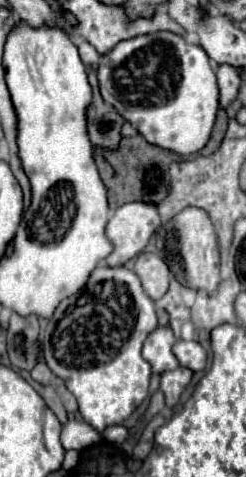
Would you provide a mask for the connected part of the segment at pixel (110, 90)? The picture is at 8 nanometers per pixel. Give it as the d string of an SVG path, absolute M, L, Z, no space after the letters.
M154 32L122 40L112 48L112 52L102 56L98 66L98 84L104 102L112 104L126 122L142 132L146 142L176 154L194 154L206 146L218 112L218 84L208 54L200 46L186 44L182 36L172 32Z

